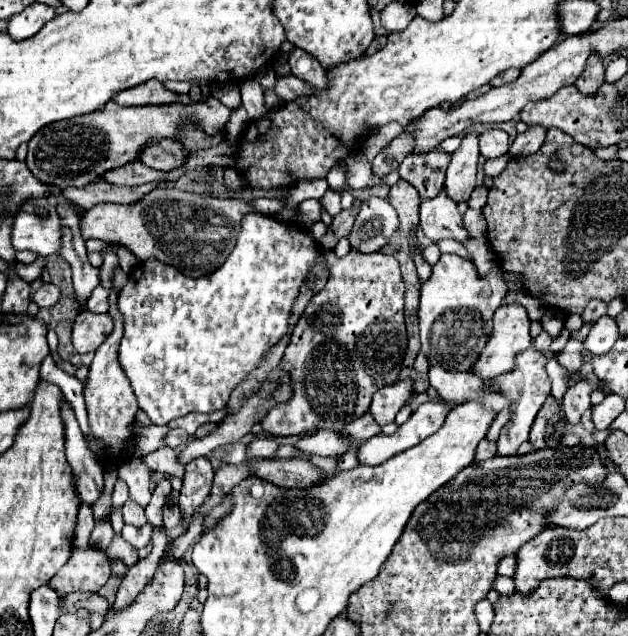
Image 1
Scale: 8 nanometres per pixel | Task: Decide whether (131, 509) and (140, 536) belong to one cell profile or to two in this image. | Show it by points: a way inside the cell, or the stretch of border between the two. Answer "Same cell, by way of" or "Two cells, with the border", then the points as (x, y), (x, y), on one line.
Two cells, with the border (124, 524), (140, 527), (146, 525), (148, 522)

